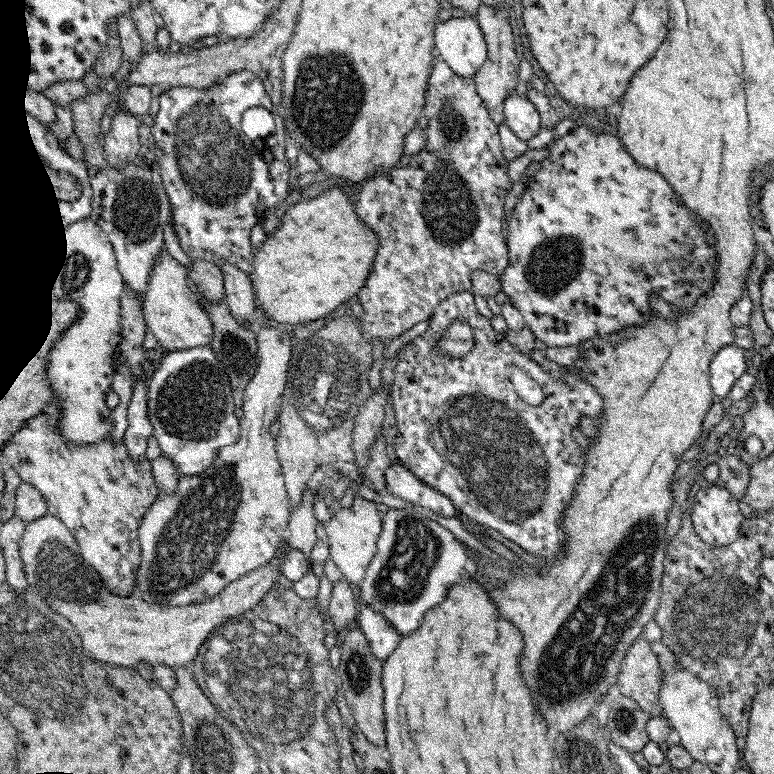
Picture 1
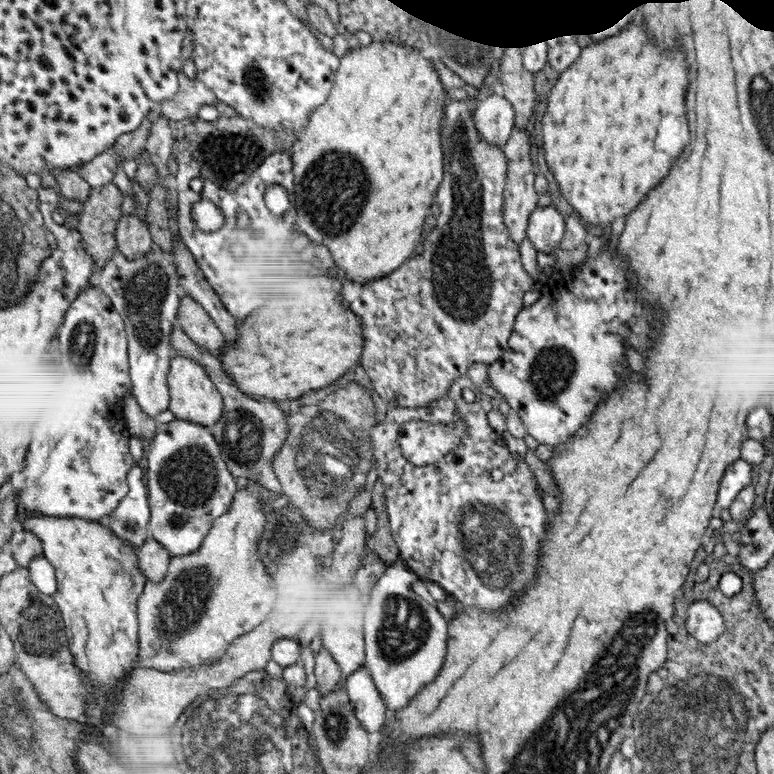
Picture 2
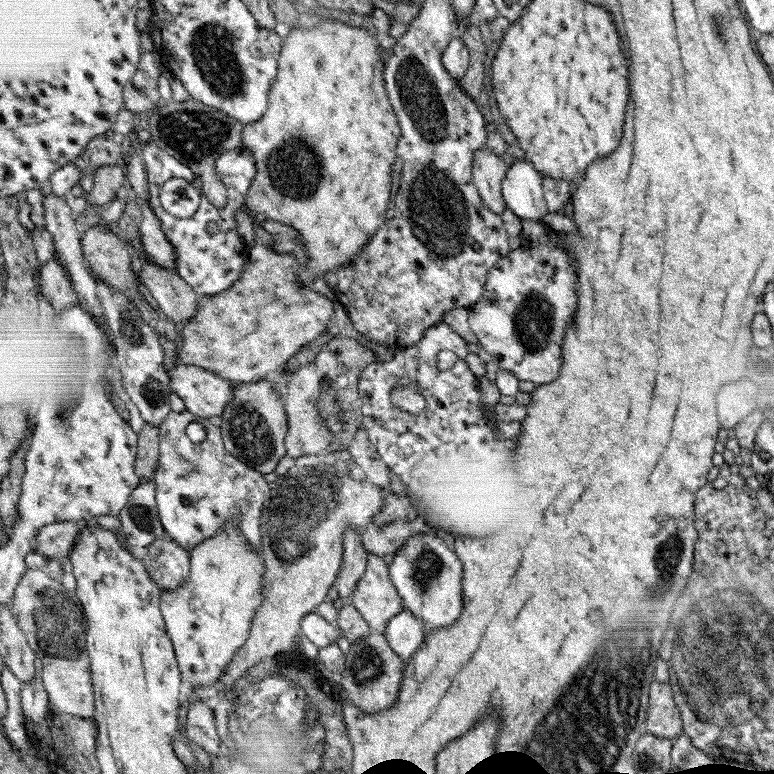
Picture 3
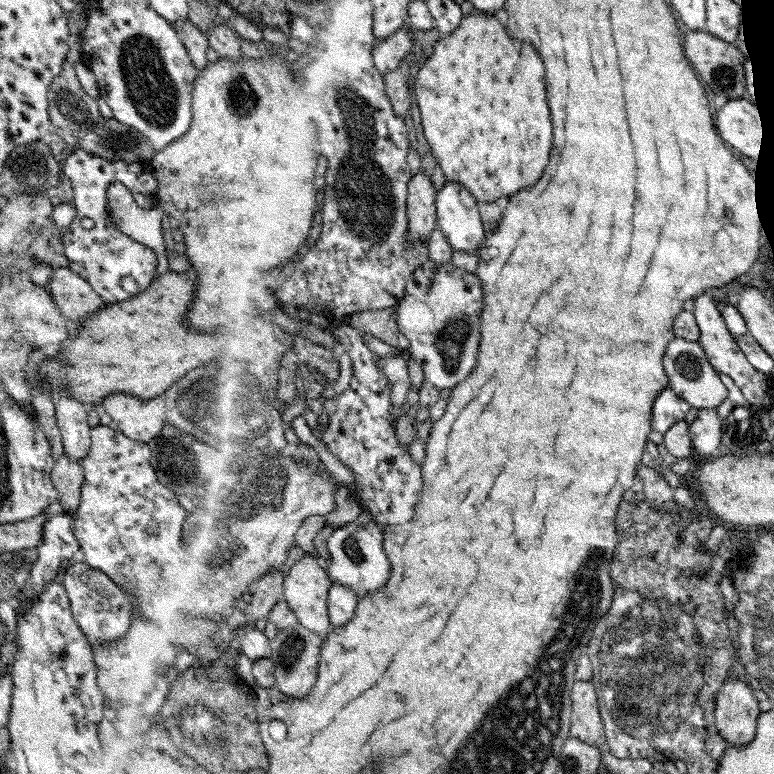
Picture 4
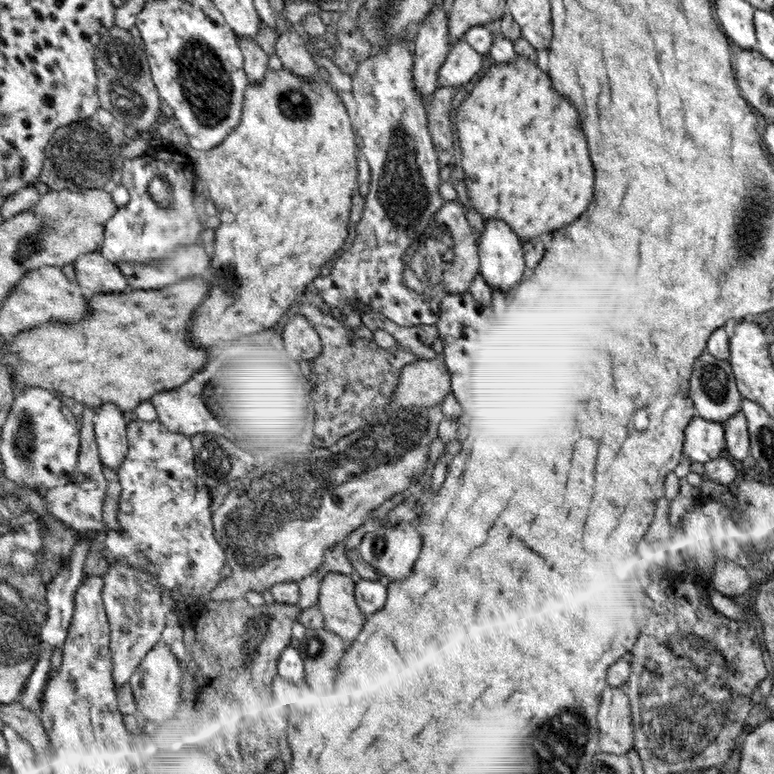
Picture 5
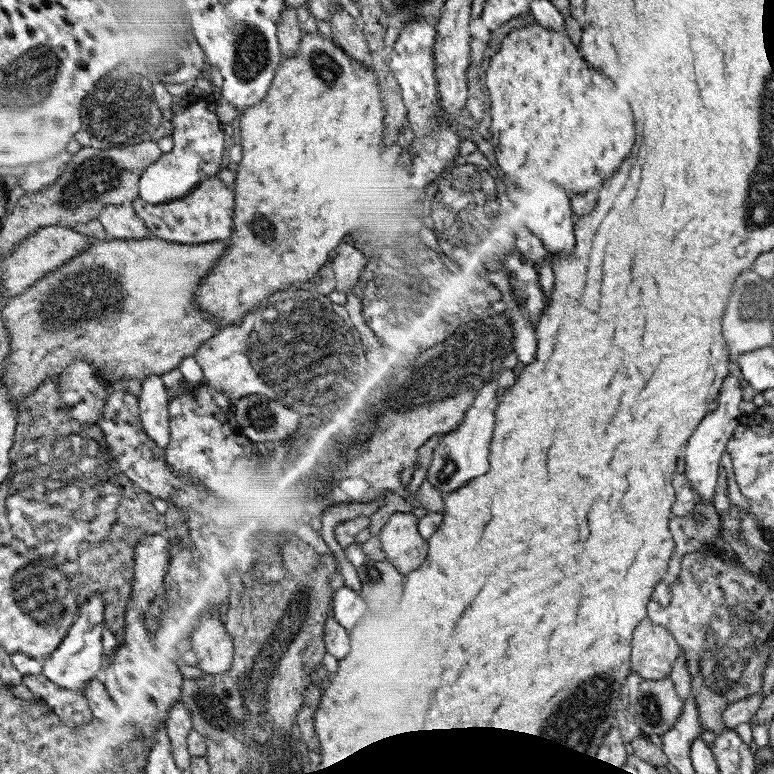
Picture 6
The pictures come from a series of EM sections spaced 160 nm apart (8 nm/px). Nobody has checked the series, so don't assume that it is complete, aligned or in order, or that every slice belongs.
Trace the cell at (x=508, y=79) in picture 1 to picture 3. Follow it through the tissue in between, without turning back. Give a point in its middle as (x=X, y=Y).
(x=487, y=170)

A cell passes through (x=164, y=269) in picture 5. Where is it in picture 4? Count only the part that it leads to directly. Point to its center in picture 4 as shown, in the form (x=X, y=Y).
(x=147, y=226)

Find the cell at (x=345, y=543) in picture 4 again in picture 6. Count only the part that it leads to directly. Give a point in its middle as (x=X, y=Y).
(x=463, y=455)

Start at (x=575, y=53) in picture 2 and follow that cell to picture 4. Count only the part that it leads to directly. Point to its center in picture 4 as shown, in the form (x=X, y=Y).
(x=446, y=14)

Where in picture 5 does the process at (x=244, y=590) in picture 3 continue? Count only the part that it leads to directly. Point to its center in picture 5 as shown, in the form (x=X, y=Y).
(x=158, y=683)

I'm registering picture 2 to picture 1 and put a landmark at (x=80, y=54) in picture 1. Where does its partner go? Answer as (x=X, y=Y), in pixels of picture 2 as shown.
(x=107, y=113)

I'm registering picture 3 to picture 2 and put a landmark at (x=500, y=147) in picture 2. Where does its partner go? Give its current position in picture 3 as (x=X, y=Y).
(x=461, y=93)

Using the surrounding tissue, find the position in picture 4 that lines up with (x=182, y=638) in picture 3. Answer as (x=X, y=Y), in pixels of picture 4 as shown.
(x=104, y=650)

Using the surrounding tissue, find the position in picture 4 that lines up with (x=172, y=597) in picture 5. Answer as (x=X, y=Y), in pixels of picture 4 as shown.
(x=143, y=611)

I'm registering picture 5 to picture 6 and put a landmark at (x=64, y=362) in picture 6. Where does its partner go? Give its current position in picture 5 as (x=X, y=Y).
(x=22, y=409)

